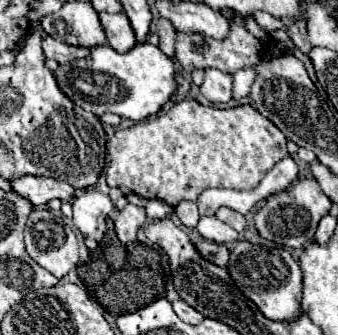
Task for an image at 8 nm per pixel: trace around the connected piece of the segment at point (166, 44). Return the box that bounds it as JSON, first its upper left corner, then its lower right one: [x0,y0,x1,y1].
[156,18,176,58]

